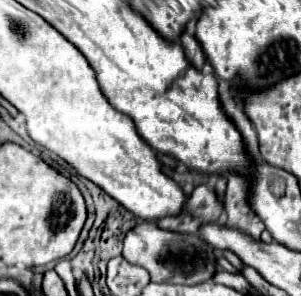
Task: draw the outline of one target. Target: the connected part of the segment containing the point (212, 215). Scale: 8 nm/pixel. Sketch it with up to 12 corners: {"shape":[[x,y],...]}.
{"shape":[[210,186],[192,192],[182,214],[163,218],[164,230],[193,234],[224,218],[224,202]]}

